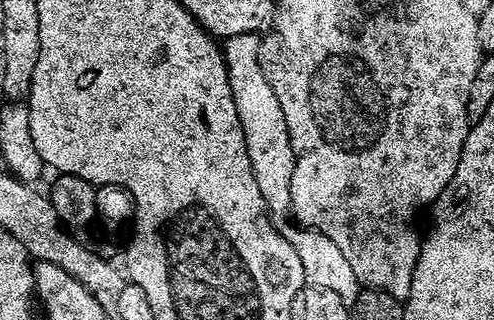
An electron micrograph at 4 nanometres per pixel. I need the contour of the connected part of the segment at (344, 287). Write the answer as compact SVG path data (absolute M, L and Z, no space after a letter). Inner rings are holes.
M243 32L223 42L231 96L235 96L235 112L239 112L239 124L243 124L243 140L251 160L251 172L255 172L255 184L259 184L259 192L263 192L263 204L271 224L284 236L287 244L295 248L303 264L306 283L319 288L331 288L331 292L339 292L339 296L352 304L363 287L357 281L355 272L351 272L351 264L347 264L343 252L339 252L339 248L332 240L327 240L327 236L318 230L307 230L297 225L291 217L291 172L295 172L295 156L291 148L291 136L287 132L287 120L283 120L283 107L271 89L271 84L267 84L259 64L257 53L261 39L261 34Z

